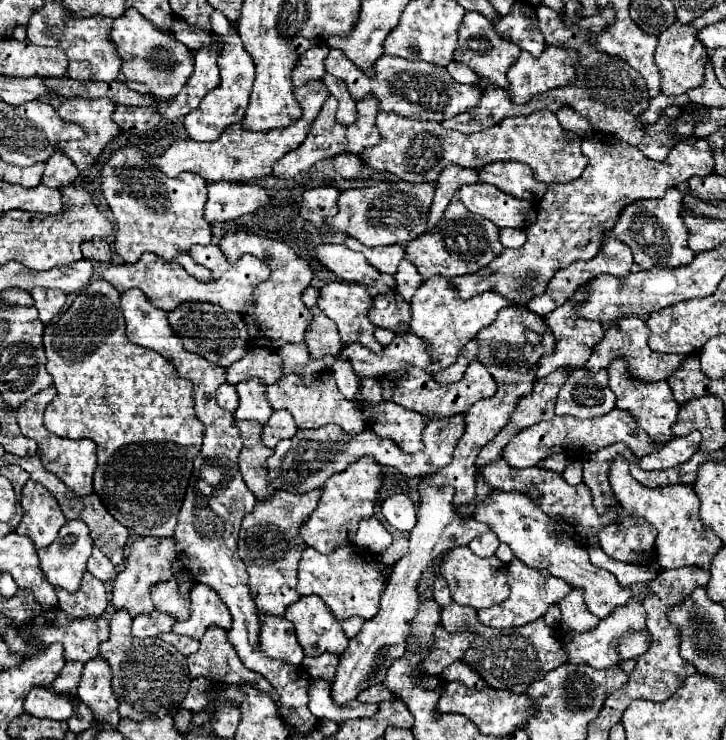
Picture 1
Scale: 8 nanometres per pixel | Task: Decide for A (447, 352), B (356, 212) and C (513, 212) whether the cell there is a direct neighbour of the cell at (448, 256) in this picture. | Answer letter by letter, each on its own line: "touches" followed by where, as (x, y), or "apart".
A: touches (436, 275)
B: touches (415, 238)
C: touches (477, 214)

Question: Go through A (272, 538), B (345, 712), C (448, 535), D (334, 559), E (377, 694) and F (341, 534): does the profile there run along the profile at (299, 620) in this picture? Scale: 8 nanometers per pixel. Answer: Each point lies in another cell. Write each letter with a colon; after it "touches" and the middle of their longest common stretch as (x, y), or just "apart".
A: touches (289, 605)
B: apart
C: touches (345, 648)
D: touches (325, 605)
E: apart
F: apart

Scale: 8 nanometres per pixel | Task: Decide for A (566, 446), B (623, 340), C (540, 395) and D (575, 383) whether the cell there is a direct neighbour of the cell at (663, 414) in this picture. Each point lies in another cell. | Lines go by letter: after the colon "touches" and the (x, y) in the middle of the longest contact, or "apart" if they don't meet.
A: touches (639, 424)
B: touches (631, 372)
C: apart
D: touches (609, 388)

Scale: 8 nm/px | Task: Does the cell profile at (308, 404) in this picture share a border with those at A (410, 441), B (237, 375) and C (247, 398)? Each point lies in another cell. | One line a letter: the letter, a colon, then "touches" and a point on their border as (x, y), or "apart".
A: touches (364, 417)
B: touches (274, 381)
C: touches (268, 401)

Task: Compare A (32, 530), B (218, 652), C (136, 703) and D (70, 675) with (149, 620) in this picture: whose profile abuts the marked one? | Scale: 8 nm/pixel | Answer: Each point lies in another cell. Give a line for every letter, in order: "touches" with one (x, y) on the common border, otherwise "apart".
A: apart
B: apart
C: touches (139, 636)
D: apart

